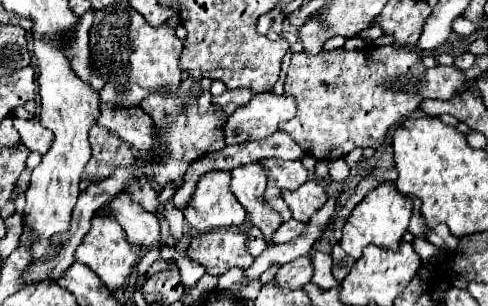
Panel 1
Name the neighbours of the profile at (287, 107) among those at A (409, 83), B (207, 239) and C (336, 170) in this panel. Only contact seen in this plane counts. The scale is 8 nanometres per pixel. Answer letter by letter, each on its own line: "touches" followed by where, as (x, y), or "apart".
A: touches (295, 112)
B: apart
C: apart

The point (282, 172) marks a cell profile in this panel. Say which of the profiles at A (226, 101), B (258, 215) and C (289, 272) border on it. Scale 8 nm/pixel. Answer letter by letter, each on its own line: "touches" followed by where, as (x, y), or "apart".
A: apart
B: touches (262, 170)
C: apart

